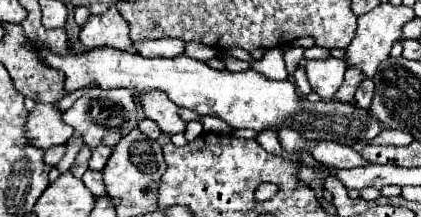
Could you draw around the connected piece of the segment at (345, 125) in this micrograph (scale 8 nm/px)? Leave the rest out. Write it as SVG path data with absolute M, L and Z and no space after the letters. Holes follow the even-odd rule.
M38 48L40 58L66 74L66 94L71 94L82 86L96 84L104 90L128 88L132 92L144 92L150 88L164 90L176 106L190 108L198 114L208 114L224 120L232 128L252 128L256 132L270 128L294 128L304 140L334 140L352 146L358 140L372 140L382 132L382 124L370 114L370 110L354 108L350 102L338 100L318 100L310 102L294 90L294 84L284 80L268 80L256 70L228 72L208 68L204 62L188 58L186 54L176 58L144 58L140 54L122 52L116 48L94 48L82 56L70 52L58 56ZM214 104L214 110L212 110Z

